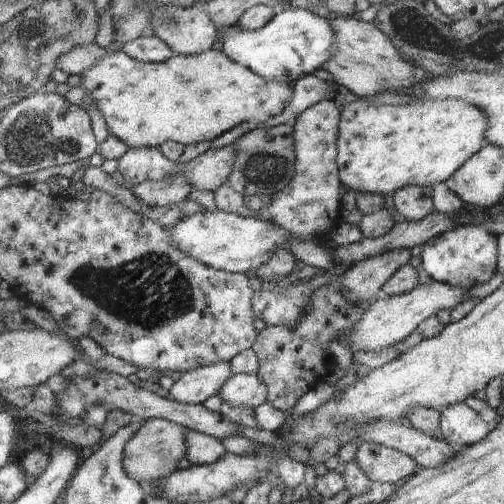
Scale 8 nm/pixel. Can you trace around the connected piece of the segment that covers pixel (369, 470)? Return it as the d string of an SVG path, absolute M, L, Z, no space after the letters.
M357 443L353 461L371 482L385 484L413 475L419 468L413 458L377 443Z

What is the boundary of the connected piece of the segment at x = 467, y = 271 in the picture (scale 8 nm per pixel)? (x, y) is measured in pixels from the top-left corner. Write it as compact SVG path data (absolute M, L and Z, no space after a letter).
M457 225L453 229L442 232L422 244L420 252L420 267L427 272L427 276L435 282L459 286L459 288L473 288L487 282L496 272L497 246L496 235L488 233L476 225Z

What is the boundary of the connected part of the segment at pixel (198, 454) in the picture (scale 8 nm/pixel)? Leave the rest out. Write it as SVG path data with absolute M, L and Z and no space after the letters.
M185 430L187 440L187 461L190 464L209 464L215 458L221 458L226 450L221 443L213 437L193 430Z

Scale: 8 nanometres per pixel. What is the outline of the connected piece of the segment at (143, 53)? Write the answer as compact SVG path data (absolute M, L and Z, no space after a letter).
M153 34L127 42L123 46L123 52L131 58L148 63L164 63L176 55L166 41Z

